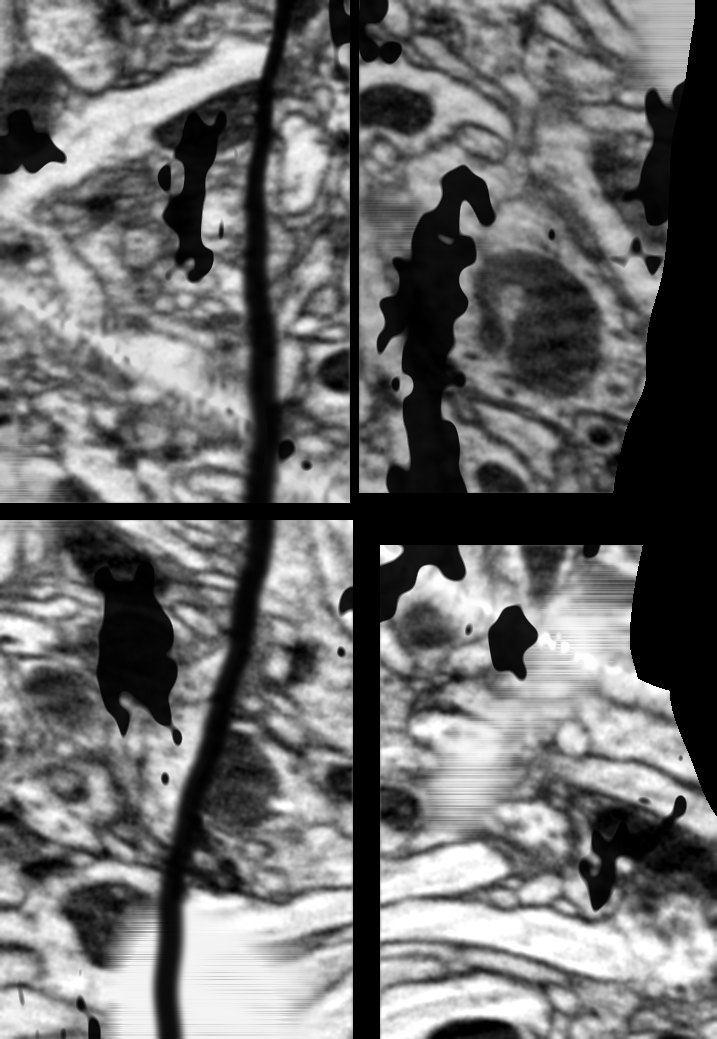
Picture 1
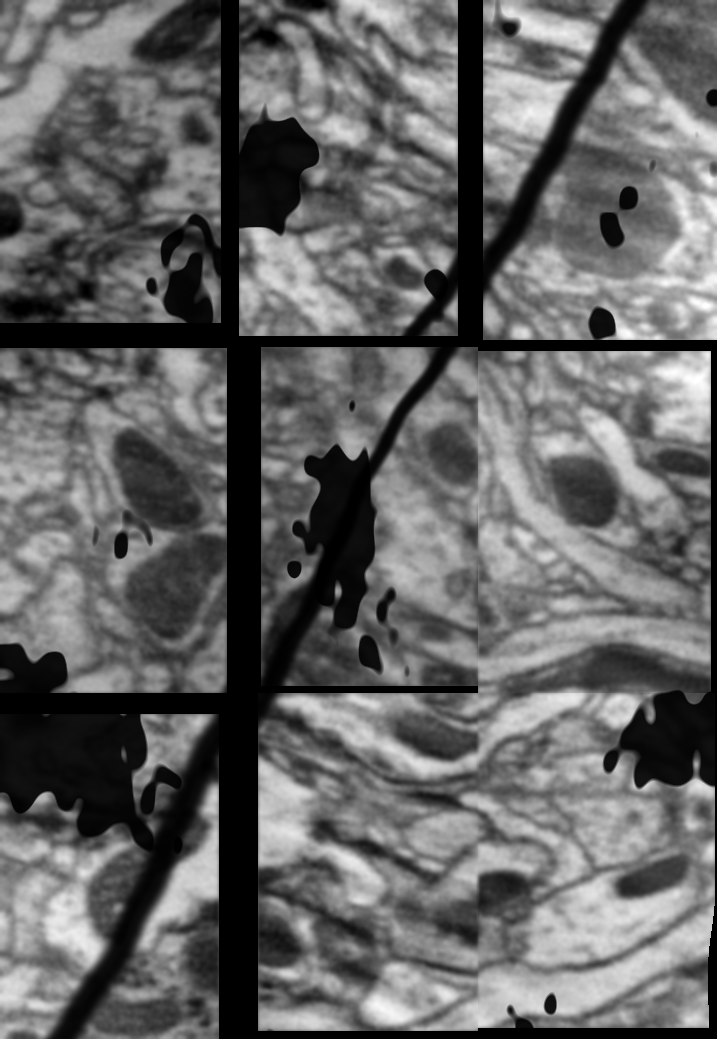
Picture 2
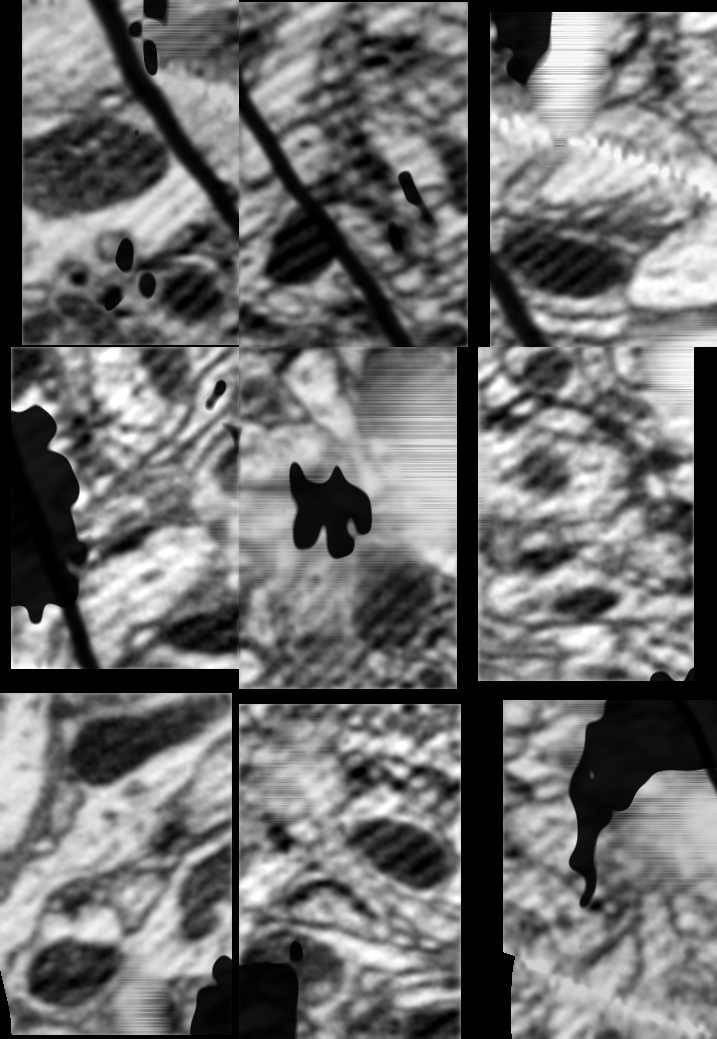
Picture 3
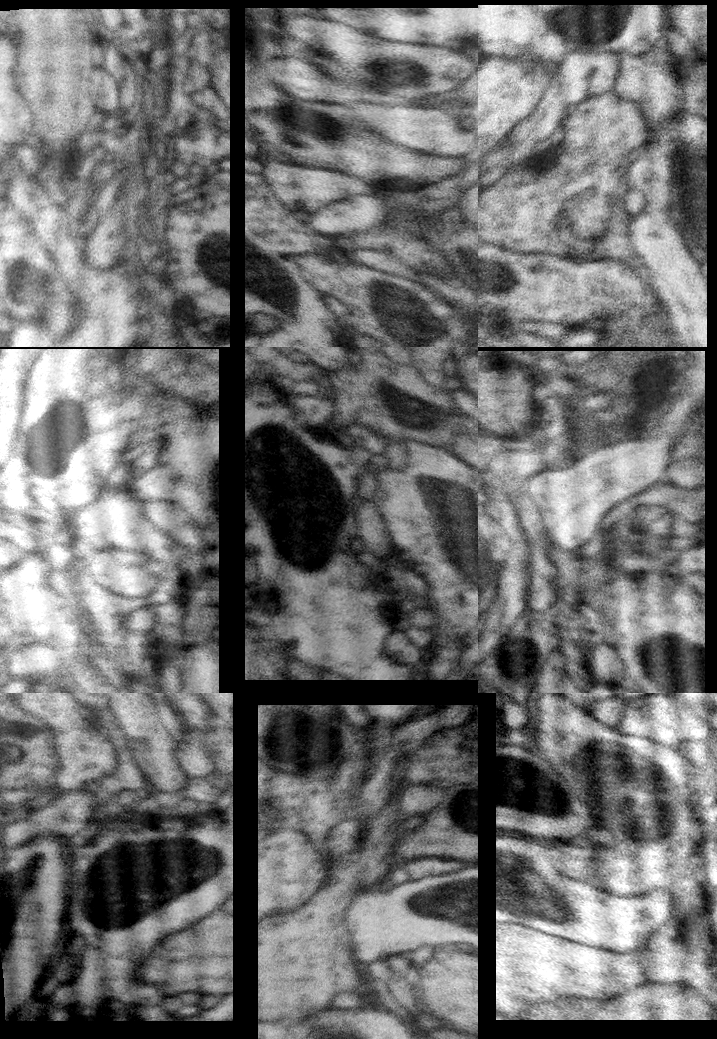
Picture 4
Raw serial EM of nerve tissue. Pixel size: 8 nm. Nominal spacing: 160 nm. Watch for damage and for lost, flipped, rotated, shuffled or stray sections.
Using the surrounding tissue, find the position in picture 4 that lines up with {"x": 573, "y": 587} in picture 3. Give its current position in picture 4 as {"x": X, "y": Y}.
{"x": 418, "y": 404}

